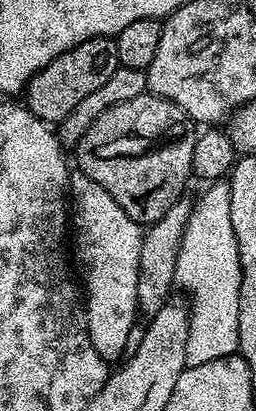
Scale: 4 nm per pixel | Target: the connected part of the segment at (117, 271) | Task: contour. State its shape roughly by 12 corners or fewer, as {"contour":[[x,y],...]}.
{"contour":[[71,171],[72,242],[100,358],[140,316],[143,229]]}

